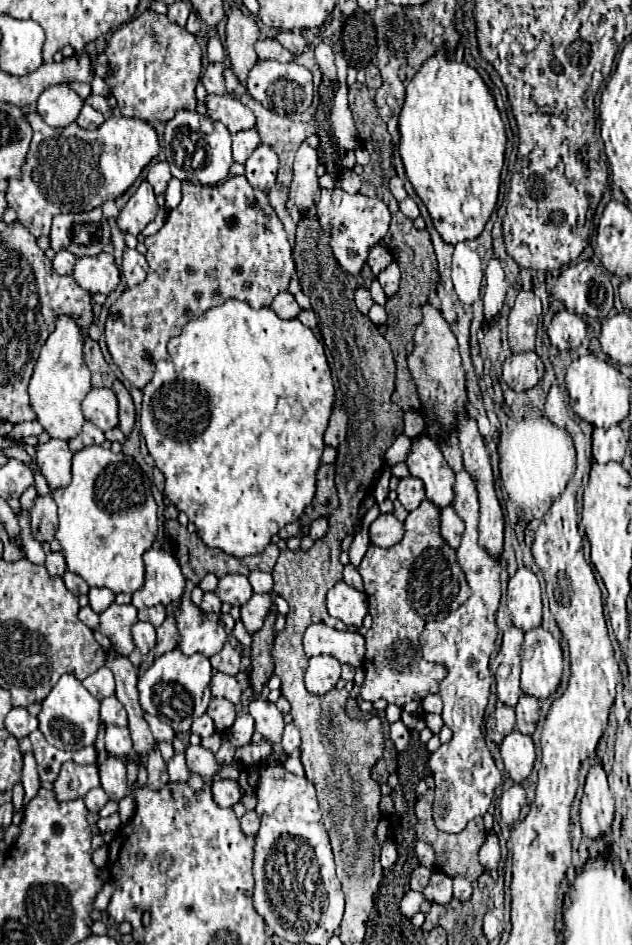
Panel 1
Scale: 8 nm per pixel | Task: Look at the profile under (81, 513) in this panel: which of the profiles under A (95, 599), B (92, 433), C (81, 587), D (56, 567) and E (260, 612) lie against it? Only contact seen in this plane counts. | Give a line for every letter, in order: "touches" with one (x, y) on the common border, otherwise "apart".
A: touches (104, 587)
B: touches (86, 446)
C: touches (80, 577)
D: touches (64, 559)
E: apart

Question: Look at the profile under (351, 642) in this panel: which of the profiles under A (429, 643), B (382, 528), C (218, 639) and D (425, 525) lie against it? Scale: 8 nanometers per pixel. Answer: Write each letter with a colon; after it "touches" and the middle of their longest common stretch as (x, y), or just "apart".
A: apart
B: apart
C: apart
D: touches (364, 652)

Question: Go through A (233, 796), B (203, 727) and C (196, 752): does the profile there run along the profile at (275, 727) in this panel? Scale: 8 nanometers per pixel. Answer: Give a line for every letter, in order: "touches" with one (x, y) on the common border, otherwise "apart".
A: apart
B: apart
C: apart

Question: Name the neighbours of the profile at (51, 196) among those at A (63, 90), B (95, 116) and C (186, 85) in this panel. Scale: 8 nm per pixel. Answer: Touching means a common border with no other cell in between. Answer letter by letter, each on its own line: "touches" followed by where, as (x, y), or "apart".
A: touches (51, 125)
B: touches (91, 130)
C: touches (133, 116)

